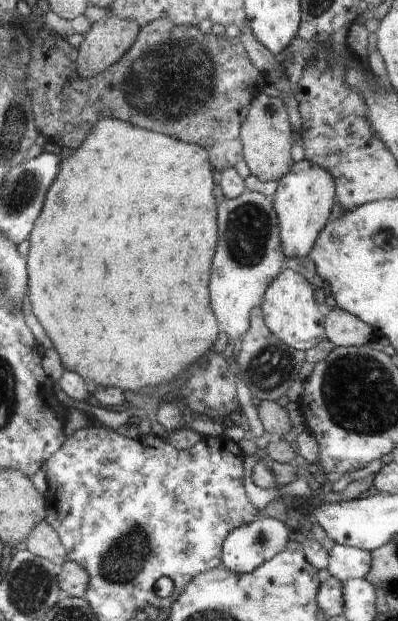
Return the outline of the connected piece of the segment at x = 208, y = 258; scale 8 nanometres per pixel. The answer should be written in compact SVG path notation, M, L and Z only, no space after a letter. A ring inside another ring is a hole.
M119 118L99 121L81 148L63 160L63 169L46 199L47 209L43 211L43 217L38 219L39 225L35 227L35 233L31 235L31 255L28 257L31 303L35 307L37 317L41 319L42 327L47 329L48 336L55 341L55 347L59 349L67 370L83 375L92 389L111 385L125 391L141 391L145 387L173 382L180 378L183 371L187 371L195 361L199 361L201 357L213 351L221 333L219 319L214 307L211 307L213 303L211 303L211 291L209 291L213 259L215 259L217 243L220 239L219 213L217 213L220 203L217 203L217 197L215 197L217 183L213 177L213 168L210 153L202 145L173 139L173 136L167 137L167 135L143 129L130 121ZM109 295L113 301L113 309L119 309L119 315L125 315L125 317L109 317ZM91 323L97 323L101 327L95 333L93 343L89 343L89 337L93 337L89 333Z

